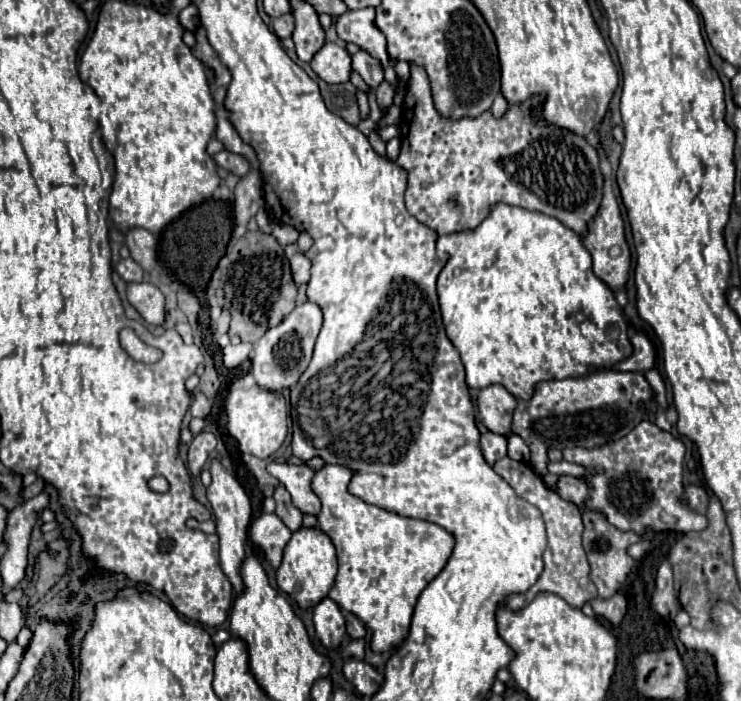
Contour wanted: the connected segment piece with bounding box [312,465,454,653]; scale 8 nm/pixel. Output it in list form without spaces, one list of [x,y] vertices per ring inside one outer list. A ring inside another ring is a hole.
[[[324,465],[312,479],[312,491],[322,501],[318,527],[332,539],[338,557],[338,575],[328,597],[372,629],[370,645],[382,653],[406,639],[416,599],[444,569],[454,535],[436,523],[402,517],[358,499],[348,491],[354,475],[346,465]]]

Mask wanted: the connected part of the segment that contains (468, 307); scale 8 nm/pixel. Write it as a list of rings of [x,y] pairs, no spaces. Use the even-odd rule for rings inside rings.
[[[496,205],[490,213],[490,217],[486,217],[486,221],[482,221],[472,233],[450,233],[450,235],[442,235],[438,237],[438,247],[444,249],[450,259],[444,265],[442,273],[438,275],[438,301],[440,301],[440,311],[442,311],[442,321],[446,327],[446,335],[448,339],[454,343],[454,347],[460,351],[464,369],[466,369],[466,383],[470,389],[484,389],[488,385],[504,385],[516,399],[530,399],[534,395],[534,387],[540,381],[548,381],[554,377],[564,377],[564,375],[572,375],[572,377],[580,377],[586,375],[590,371],[602,369],[602,367],[612,367],[616,363],[620,363],[622,359],[630,357],[632,353],[632,343],[628,339],[628,325],[626,319],[622,317],[622,311],[614,299],[614,293],[606,287],[604,281],[600,281],[594,273],[592,273],[592,257],[586,251],[586,247],[582,245],[580,237],[564,227],[558,219],[548,217],[544,213],[534,213],[522,207],[510,207],[510,205]],[[590,323],[592,333],[588,335],[584,329]]]

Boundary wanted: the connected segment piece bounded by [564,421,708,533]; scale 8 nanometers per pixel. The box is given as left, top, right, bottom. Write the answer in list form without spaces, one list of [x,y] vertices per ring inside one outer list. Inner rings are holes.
[[[642,421],[628,437],[618,445],[606,445],[606,449],[566,449],[564,459],[596,469],[596,475],[586,475],[592,481],[590,507],[606,513],[608,521],[622,531],[642,533],[644,527],[672,529],[680,533],[702,531],[708,527],[706,515],[698,515],[686,509],[682,497],[682,465],[685,446],[670,433],[660,431],[654,423]],[[660,511],[668,515],[668,521],[660,517]]]

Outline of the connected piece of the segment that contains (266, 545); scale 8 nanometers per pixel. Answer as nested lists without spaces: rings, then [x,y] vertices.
[[[276,513],[260,515],[250,527],[250,537],[256,545],[262,547],[268,563],[278,569],[282,561],[282,551],[292,537],[292,531],[286,527],[286,523]]]

